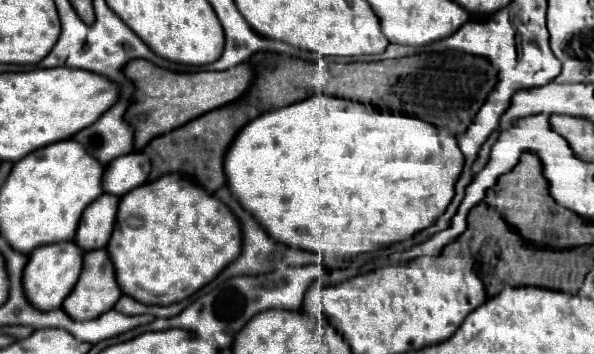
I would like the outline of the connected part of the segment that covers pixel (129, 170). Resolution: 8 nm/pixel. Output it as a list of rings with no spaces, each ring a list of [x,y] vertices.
[[[131,152],[127,156],[119,156],[105,170],[103,190],[115,196],[123,196],[125,192],[143,184],[149,172],[151,172],[151,160],[145,154]]]

